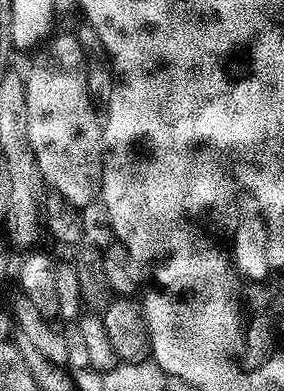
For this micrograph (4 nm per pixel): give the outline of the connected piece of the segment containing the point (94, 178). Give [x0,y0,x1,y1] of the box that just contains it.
[23,35,105,209]

